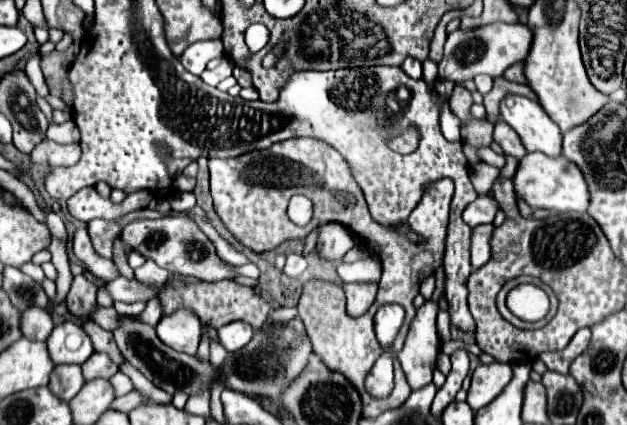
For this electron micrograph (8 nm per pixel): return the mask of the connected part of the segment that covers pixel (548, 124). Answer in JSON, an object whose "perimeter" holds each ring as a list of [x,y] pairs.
{"perimeter":[[[508,93],[500,101],[500,113],[504,123],[508,123],[520,135],[528,151],[542,151],[550,157],[558,157],[562,153],[560,129],[538,101]]]}

